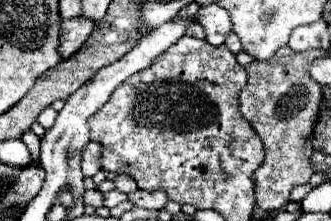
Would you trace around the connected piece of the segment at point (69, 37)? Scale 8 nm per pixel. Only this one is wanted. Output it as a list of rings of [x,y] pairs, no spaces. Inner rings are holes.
[[[76,16],[74,20],[64,20],[60,26],[60,56],[68,58],[72,56],[90,36],[92,28],[96,26],[94,20],[86,20],[84,16]]]

